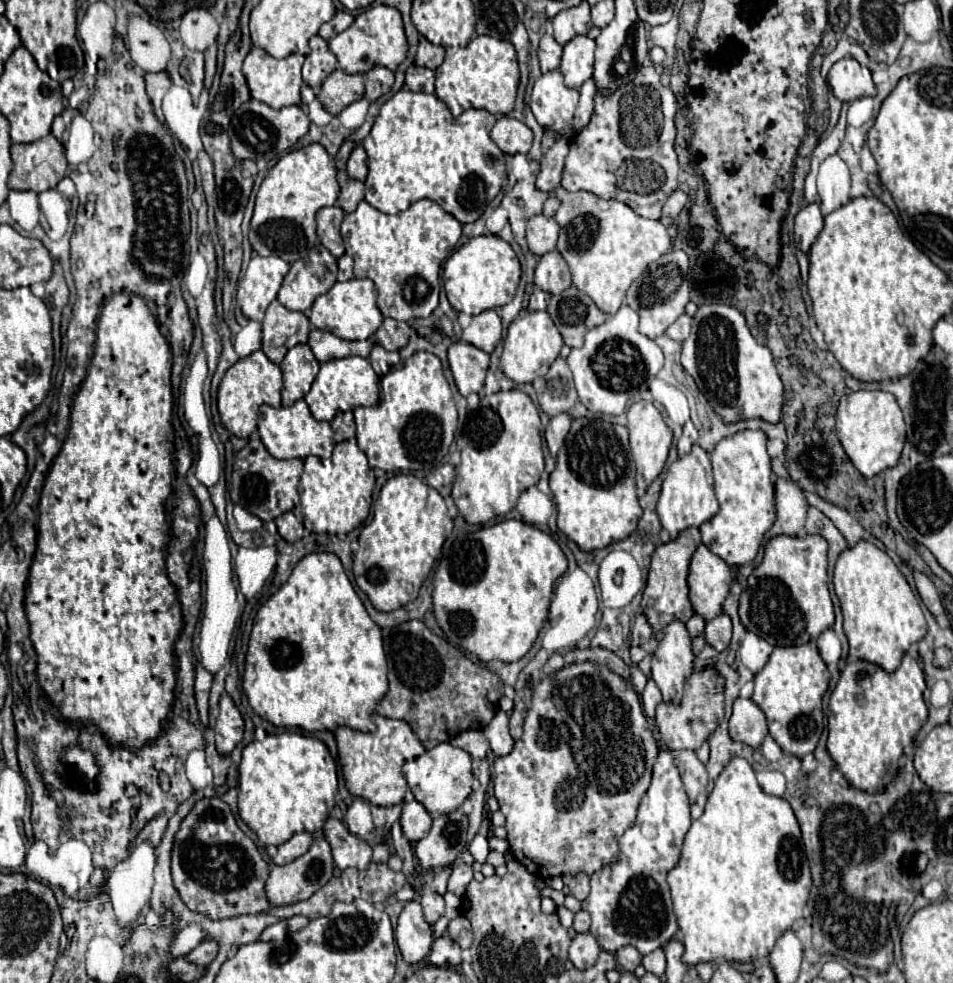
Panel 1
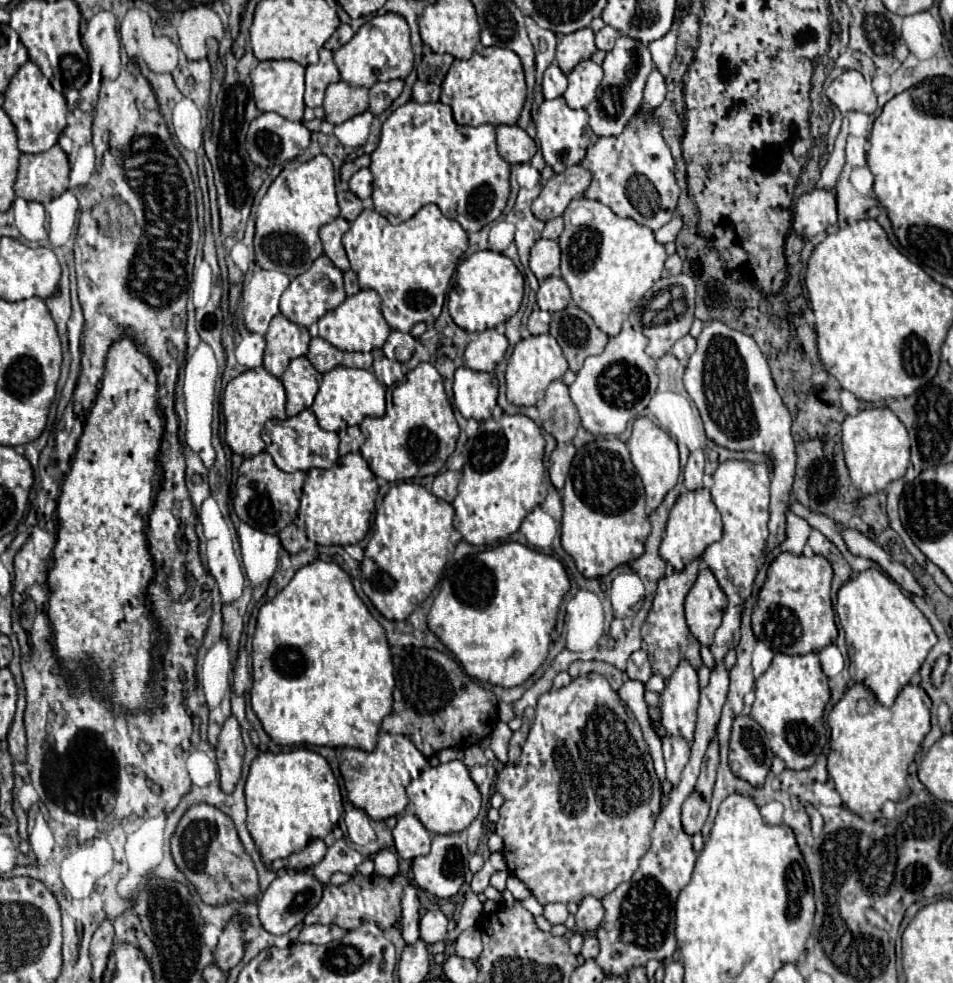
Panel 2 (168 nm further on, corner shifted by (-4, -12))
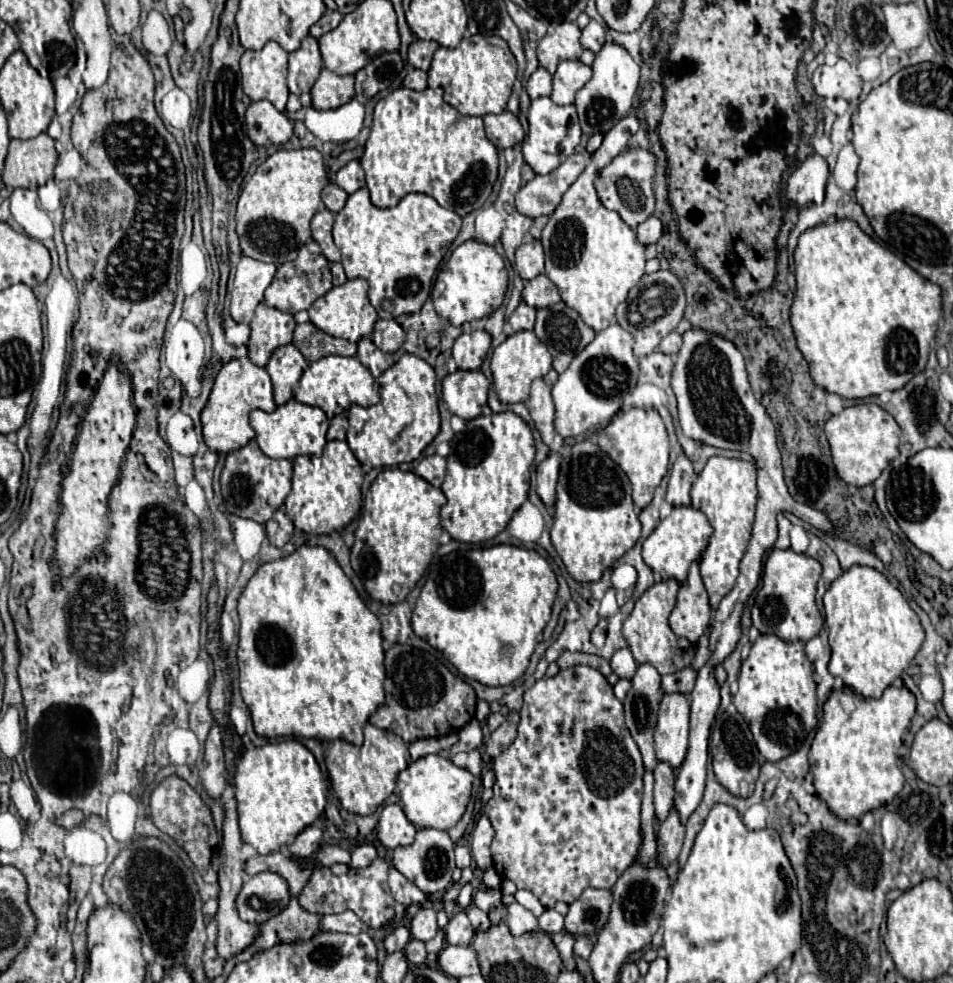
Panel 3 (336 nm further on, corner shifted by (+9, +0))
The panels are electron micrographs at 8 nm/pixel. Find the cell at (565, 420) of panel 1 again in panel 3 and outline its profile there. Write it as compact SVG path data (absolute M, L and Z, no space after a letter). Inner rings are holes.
M550 454L542 464L538 464L538 486L536 492L546 508L556 502L556 482L560 470L560 454Z

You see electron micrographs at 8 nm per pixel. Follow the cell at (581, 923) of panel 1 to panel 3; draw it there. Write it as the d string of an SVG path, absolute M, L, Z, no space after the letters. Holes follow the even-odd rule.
M578 936L576 944L574 944L574 954L580 956L580 958L584 958L584 960L588 960L592 948L594 948L594 942L588 936Z

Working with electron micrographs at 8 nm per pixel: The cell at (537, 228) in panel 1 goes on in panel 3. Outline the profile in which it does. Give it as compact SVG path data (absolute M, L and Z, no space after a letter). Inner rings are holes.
M526 240L516 252L516 270L522 280L532 280L544 272L544 250L538 240Z

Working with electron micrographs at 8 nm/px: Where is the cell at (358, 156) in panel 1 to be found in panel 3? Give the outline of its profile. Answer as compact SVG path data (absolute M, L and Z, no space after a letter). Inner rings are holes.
M352 160L344 168L340 168L338 174L336 174L336 184L344 192L348 192L348 194L354 194L356 190L360 190L366 184L364 182L364 172L360 168L360 162L358 160Z

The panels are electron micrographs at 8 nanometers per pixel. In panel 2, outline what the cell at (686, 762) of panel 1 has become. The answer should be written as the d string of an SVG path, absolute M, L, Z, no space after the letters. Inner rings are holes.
M693 792L681 810L681 820L683 820L683 828L687 830L687 834L695 834L703 828L705 820L709 814L709 802L703 800L703 796L699 796L699 792Z

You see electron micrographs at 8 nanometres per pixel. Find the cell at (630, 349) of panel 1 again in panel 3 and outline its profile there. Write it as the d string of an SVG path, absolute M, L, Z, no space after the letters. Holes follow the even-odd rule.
M618 324L598 332L596 338L572 360L568 370L558 376L552 388L552 400L556 406L554 430L562 438L578 436L596 424L608 422L622 406L624 396L636 388L638 362L632 354L634 338Z

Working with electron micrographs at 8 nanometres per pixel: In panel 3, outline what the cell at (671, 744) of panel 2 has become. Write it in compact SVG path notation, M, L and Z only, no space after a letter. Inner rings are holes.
M658 762L654 780L654 810L658 822L662 822L674 808L674 770L666 762Z

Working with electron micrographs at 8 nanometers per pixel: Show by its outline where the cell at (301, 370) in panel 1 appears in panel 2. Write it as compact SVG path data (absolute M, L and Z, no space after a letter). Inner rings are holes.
M305 356L291 360L281 380L287 397L287 416L295 416L313 404L313 398L319 390L319 372Z

